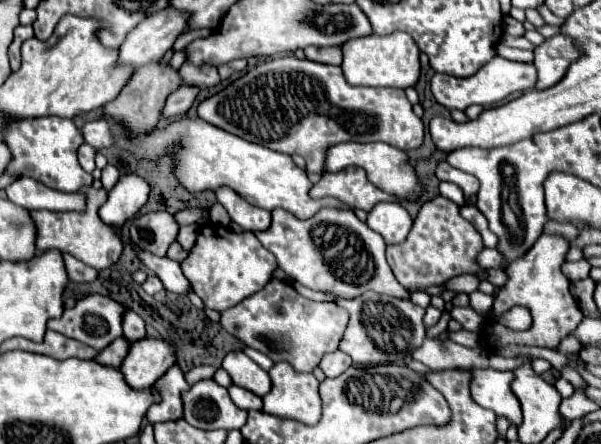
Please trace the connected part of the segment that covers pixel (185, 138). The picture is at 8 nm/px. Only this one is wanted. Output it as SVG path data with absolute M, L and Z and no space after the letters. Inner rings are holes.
M181 118L167 126L165 130L155 130L145 140L141 140L137 146L131 146L125 130L109 120L115 146L121 150L129 150L133 156L143 158L149 156L155 160L157 156L165 152L175 152L177 156L177 178L181 178L181 184L189 188L189 192L201 192L201 190L215 190L219 186L229 186L235 192L239 192L247 202L265 208L265 210L275 210L283 208L291 212L297 218L311 218L317 214L321 208L337 208L337 210L353 210L347 204L343 204L337 198L321 198L315 200L309 196L311 190L311 180L307 178L307 172L299 168L291 156L285 156L281 152L273 152L265 146L247 142L243 138L237 138L221 128L215 128L213 124L207 124L201 118Z

